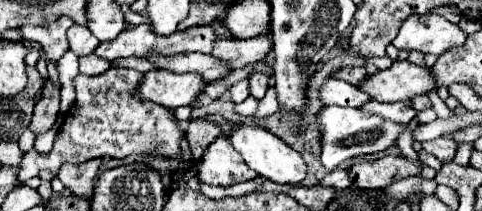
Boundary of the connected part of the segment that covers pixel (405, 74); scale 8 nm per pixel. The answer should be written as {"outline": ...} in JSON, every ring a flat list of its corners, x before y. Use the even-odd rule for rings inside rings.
{"outline":[[396,60,390,70,376,72,360,84,360,90,378,102,412,100,414,96,426,94,432,88,436,88,434,72,430,68,410,64,408,60]]}

